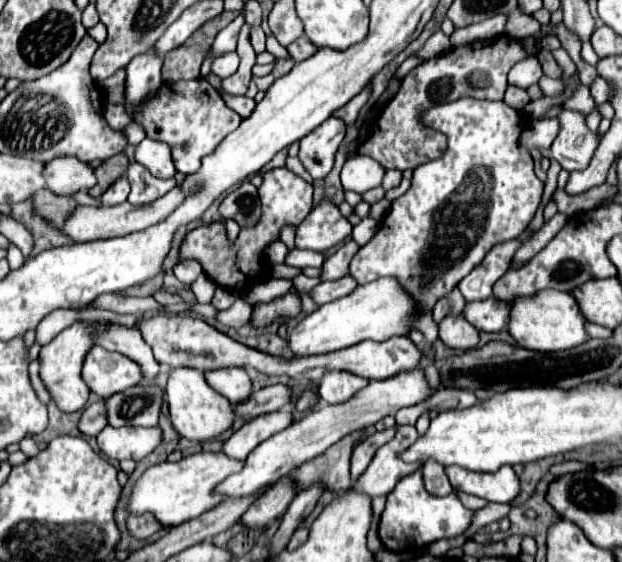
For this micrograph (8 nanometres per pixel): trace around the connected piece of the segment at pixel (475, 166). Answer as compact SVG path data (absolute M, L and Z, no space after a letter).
M462 98L450 104L432 106L422 112L422 118L424 124L430 124L430 128L448 136L448 150L442 158L426 162L414 170L412 186L392 202L390 212L380 220L378 234L352 258L350 274L358 284L372 282L380 276L396 276L400 284L420 300L422 308L432 310L436 300L470 274L492 246L512 240L526 230L540 204L544 184L534 174L530 150L518 144L526 118L506 102Z

